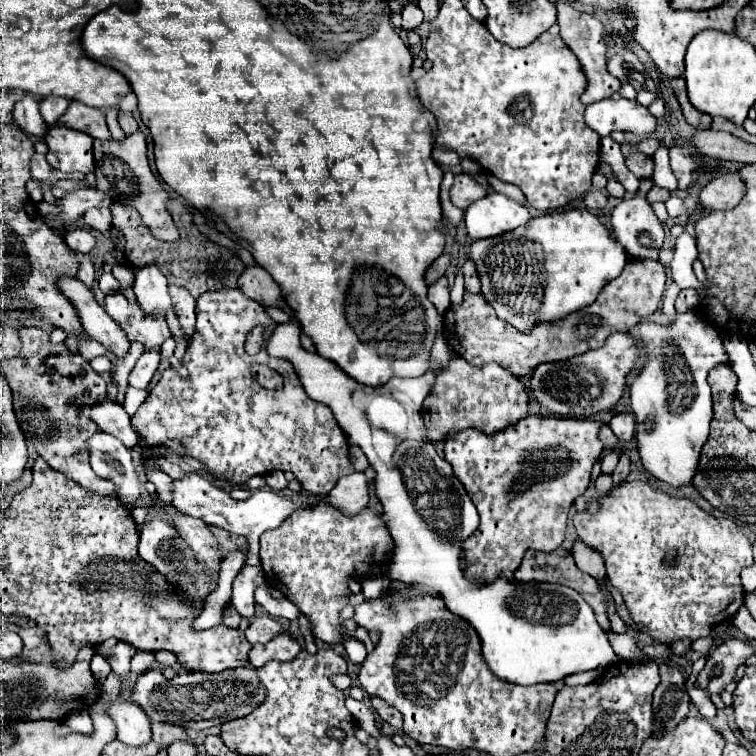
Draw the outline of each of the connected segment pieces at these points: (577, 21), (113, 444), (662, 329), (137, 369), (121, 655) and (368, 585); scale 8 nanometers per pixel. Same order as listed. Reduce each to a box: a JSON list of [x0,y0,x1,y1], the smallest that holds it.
[[557,1,621,105],[89,433,141,507],[629,311,729,487],[129,349,161,389],[109,641,137,693],[361,577,389,601]]

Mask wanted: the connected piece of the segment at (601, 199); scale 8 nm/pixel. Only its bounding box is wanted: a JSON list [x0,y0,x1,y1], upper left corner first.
[585,189,607,209]

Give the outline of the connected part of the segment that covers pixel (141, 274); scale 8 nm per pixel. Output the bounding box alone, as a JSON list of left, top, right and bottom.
[133,267,173,317]

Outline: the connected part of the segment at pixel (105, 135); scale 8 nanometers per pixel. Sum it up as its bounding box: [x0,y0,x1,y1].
[61,101,111,141]

